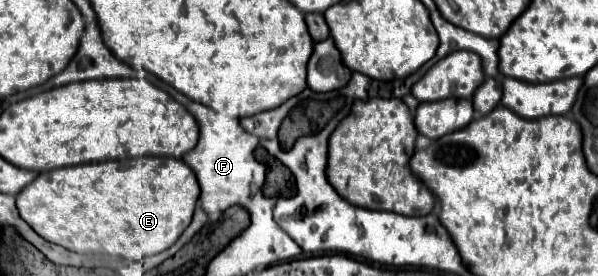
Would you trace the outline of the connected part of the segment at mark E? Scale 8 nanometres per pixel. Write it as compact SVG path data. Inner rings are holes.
M141 156L141 158L125 158L123 162L119 160L109 160L109 162L93 162L93 164L77 164L77 166L65 166L65 168L57 168L57 170L49 170L49 172L41 172L29 186L25 186L25 190L21 190L17 194L17 208L19 208L19 216L45 240L51 240L53 244L61 244L63 248L71 250L71 252L83 252L83 254L109 254L109 256L121 256L127 260L143 260L145 256L153 256L159 254L167 248L171 248L177 238L181 236L181 232L191 224L193 212L195 212L195 204L199 198L199 184L195 178L195 172L177 158L167 158L167 156Z

